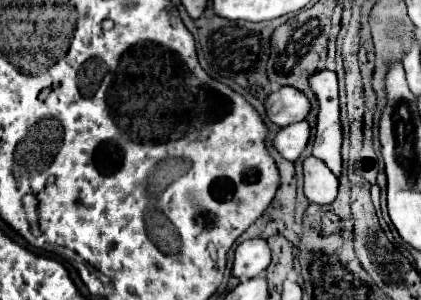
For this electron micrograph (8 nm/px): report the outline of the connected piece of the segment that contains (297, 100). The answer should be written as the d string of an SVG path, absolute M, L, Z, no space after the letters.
M284 86L272 92L266 100L266 114L278 126L290 126L308 118L312 106L304 92L294 86Z

